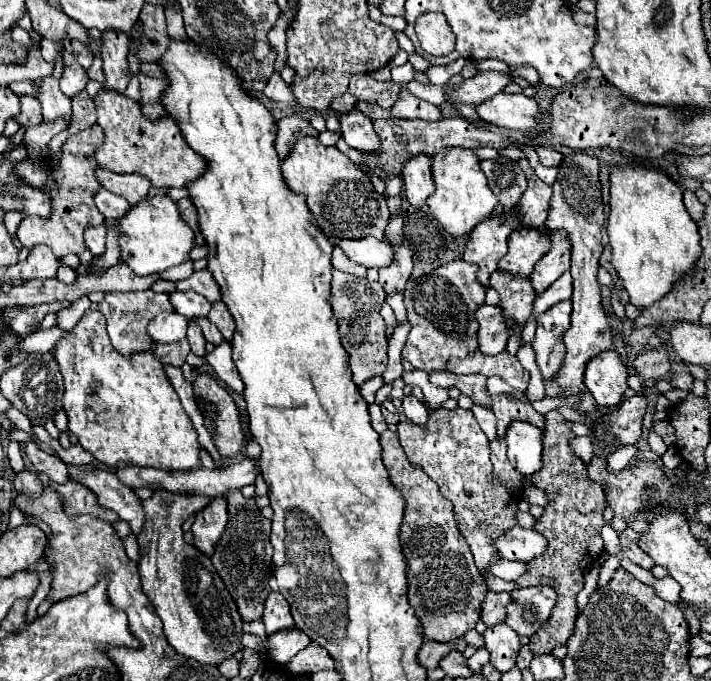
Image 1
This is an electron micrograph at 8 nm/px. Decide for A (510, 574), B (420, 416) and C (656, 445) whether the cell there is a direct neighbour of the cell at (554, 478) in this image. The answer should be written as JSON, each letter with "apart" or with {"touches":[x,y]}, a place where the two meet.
{"A":{"touches":[523,573]},"B":"apart","C":"apart"}

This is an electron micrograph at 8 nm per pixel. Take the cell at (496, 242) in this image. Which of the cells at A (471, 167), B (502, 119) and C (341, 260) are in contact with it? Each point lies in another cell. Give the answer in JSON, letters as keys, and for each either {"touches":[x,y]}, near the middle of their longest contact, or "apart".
{"A":{"touches":[480,222]},"B":"apart","C":"apart"}

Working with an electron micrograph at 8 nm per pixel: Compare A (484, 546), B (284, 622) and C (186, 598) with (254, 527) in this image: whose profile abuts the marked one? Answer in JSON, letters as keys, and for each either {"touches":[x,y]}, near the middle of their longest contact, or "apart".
{"A":"apart","B":{"touches":[264,604]},"C":{"touches":[226,587]}}

